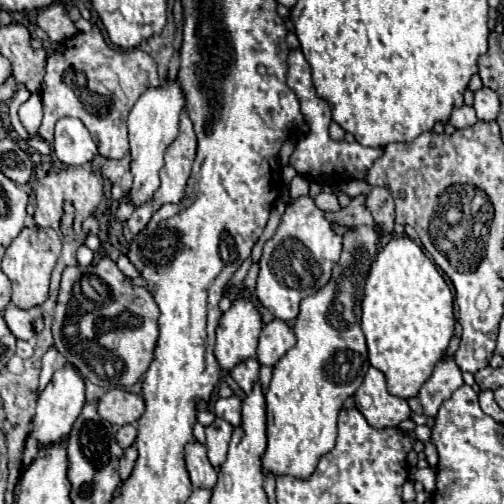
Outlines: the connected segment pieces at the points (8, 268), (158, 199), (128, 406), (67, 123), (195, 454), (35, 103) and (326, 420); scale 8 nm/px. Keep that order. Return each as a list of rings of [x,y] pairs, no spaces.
[[[30,226],[24,228],[16,240],[6,248],[6,254],[2,258],[2,272],[12,282],[12,302],[18,308],[32,308],[40,306],[44,300],[48,300],[48,288],[50,288],[50,274],[56,266],[56,260],[62,250],[62,240],[54,228],[38,228]]]
[[[184,110],[180,116],[180,134],[166,150],[166,164],[160,170],[160,188],[154,194],[154,202],[162,204],[178,204],[186,196],[186,182],[192,172],[192,164],[196,158],[196,134],[192,128],[192,120]]]
[[[112,388],[98,400],[98,414],[114,426],[136,422],[144,412],[144,400],[124,388]]]
[[[60,118],[54,130],[54,154],[66,166],[82,166],[98,154],[96,142],[78,118]]]
[[[186,444],[186,468],[194,488],[212,490],[216,486],[216,470],[212,468],[202,444]]]
[[[32,94],[18,110],[18,116],[20,116],[20,122],[22,126],[28,130],[28,134],[32,136],[32,132],[38,130],[40,126],[40,120],[42,120],[42,100],[38,94]]]
[[[380,224],[374,226],[354,226],[348,228],[342,236],[342,256],[332,270],[330,282],[320,288],[316,294],[304,298],[300,302],[300,314],[292,326],[296,336],[296,346],[276,364],[270,388],[266,390],[266,414],[268,414],[268,448],[264,452],[264,472],[272,472],[274,476],[290,474],[308,478],[314,470],[318,460],[328,454],[336,444],[336,420],[338,412],[348,396],[352,396],[358,386],[362,384],[370,362],[366,340],[360,330],[362,318],[362,298],[364,298],[364,284],[370,272],[372,262],[378,254],[378,242],[382,240],[384,232]]]

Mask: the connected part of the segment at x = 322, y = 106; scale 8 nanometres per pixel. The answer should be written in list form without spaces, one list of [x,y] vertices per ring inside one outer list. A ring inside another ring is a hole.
[[[300,50],[290,52],[288,86],[294,90],[300,106],[302,106],[302,114],[310,126],[310,132],[300,140],[300,144],[296,144],[296,148],[290,156],[290,164],[296,168],[296,172],[302,178],[306,178],[308,182],[320,182],[320,184],[338,184],[342,180],[366,180],[370,166],[374,164],[376,158],[382,156],[384,150],[368,148],[358,142],[350,142],[350,144],[346,144],[344,140],[336,142],[330,138],[330,134],[328,134],[328,126],[332,120],[330,104],[316,94],[316,88],[312,84],[312,76],[310,76],[310,64],[306,62],[306,58]]]

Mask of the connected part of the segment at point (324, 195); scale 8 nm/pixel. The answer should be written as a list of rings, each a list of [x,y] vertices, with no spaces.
[[[320,192],[320,194],[314,198],[314,202],[316,202],[316,206],[318,206],[320,210],[330,210],[330,212],[340,210],[338,200],[336,200],[336,194],[330,194],[330,192]]]

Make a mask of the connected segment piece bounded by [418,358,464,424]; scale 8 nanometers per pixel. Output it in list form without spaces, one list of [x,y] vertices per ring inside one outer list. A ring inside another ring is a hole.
[[[442,358],[434,368],[432,376],[428,378],[428,382],[418,392],[420,404],[424,408],[422,414],[428,418],[428,424],[434,422],[440,404],[448,400],[448,396],[452,396],[452,392],[456,392],[462,384],[462,372],[460,368],[456,368],[454,358]]]

